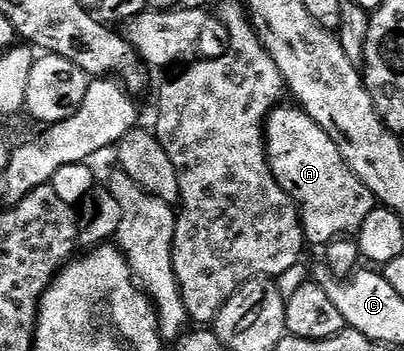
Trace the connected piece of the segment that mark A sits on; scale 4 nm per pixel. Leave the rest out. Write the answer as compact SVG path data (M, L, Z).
M278 105L265 120L265 154L269 157L269 170L277 183L289 193L291 200L297 203L306 243L310 247L325 248L339 236L356 235L367 216L375 209L375 199L367 184L363 184L363 180L351 172L335 140L331 140L331 136L327 136L327 132L323 132L323 128L319 128L319 124L315 124L315 120L311 120L304 110L285 105Z

